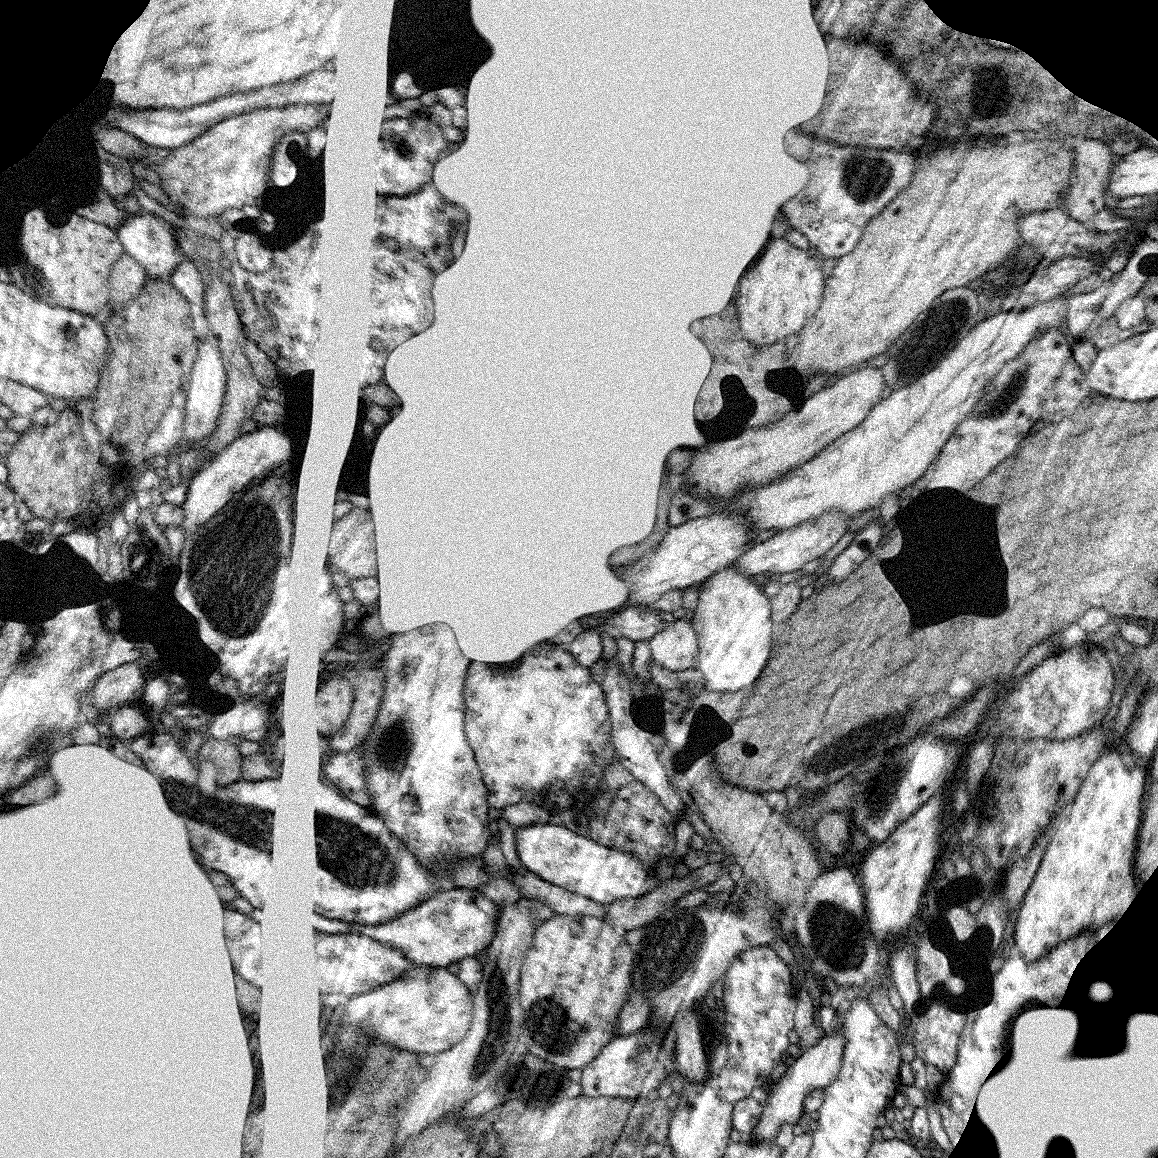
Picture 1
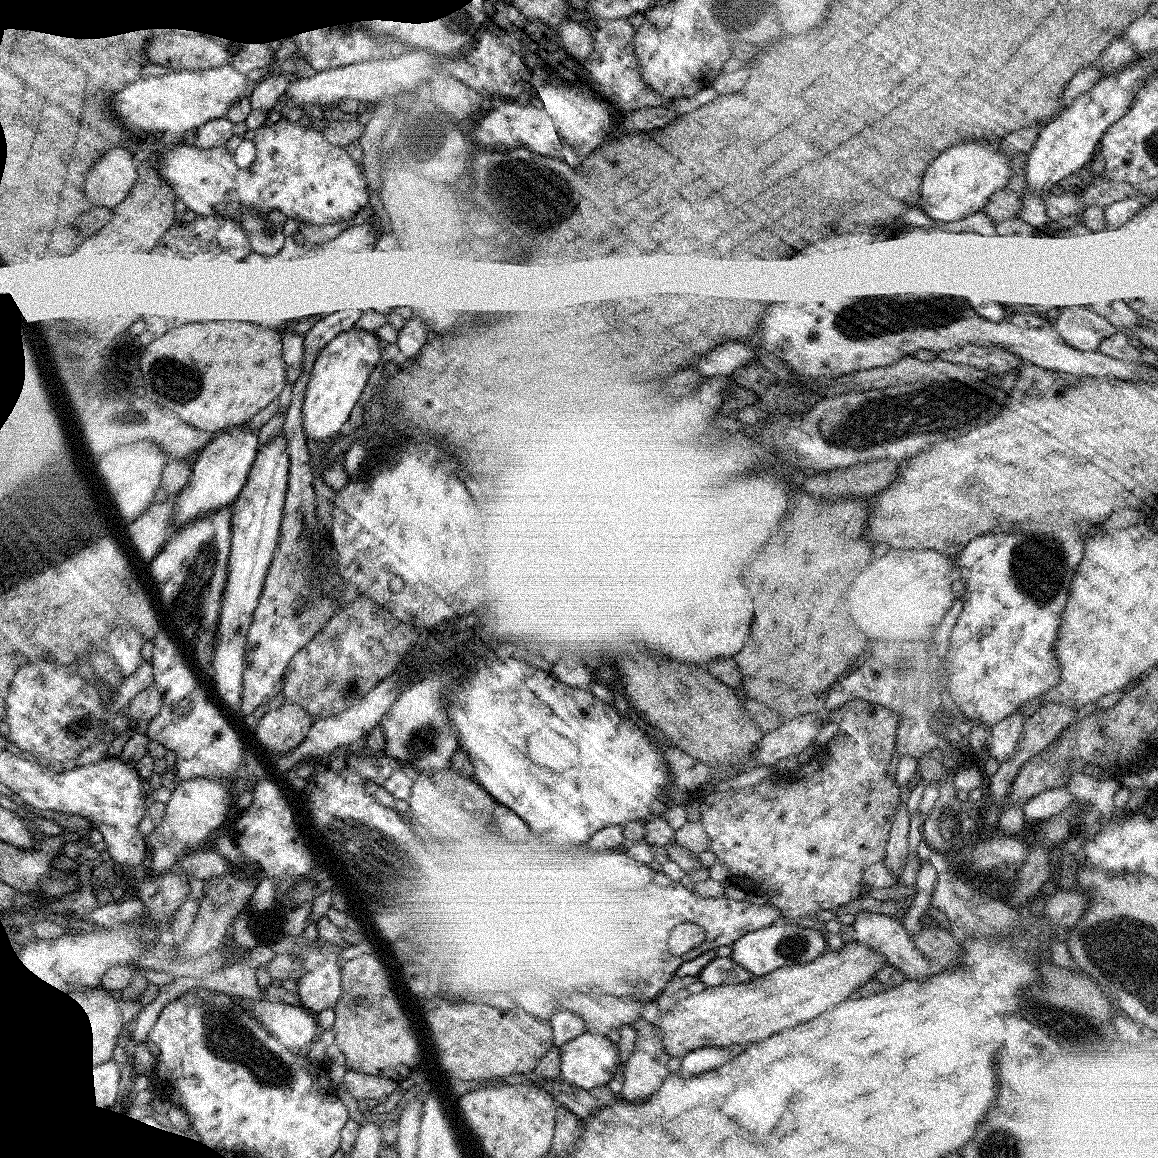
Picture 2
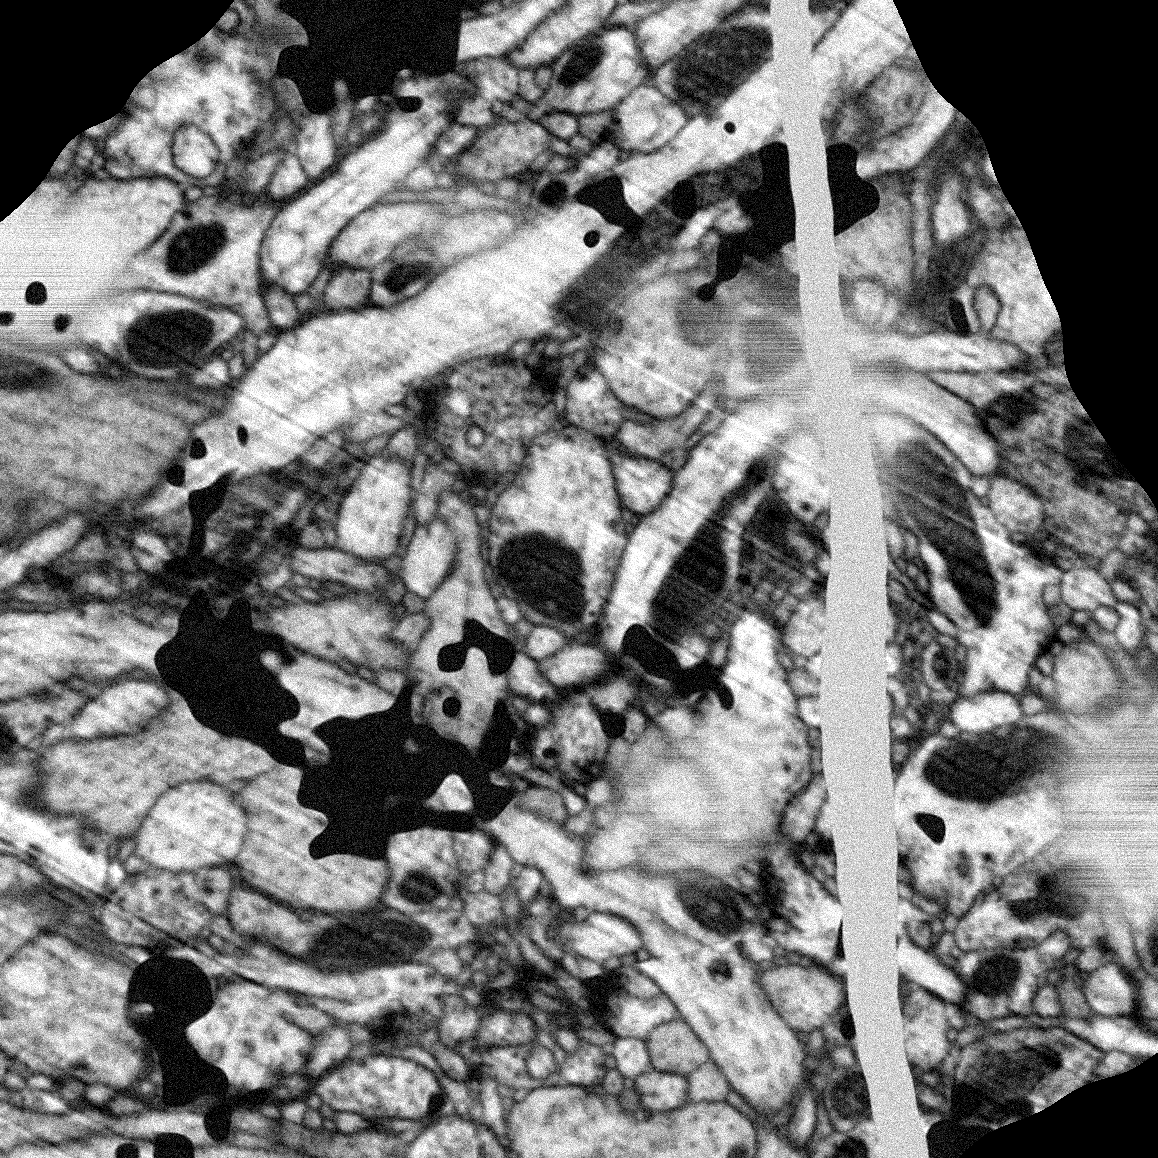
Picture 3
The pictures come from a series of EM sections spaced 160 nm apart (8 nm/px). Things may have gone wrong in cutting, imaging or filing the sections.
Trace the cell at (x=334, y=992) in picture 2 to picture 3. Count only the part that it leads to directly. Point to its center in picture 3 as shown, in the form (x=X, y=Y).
(x=963, y=812)

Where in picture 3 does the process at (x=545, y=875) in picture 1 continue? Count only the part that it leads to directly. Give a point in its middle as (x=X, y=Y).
(x=641, y=485)

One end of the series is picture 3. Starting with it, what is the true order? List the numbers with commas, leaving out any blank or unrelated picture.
3, 1, 2

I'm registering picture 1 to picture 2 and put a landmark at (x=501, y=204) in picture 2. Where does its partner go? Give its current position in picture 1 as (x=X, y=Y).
(x=852, y=811)

